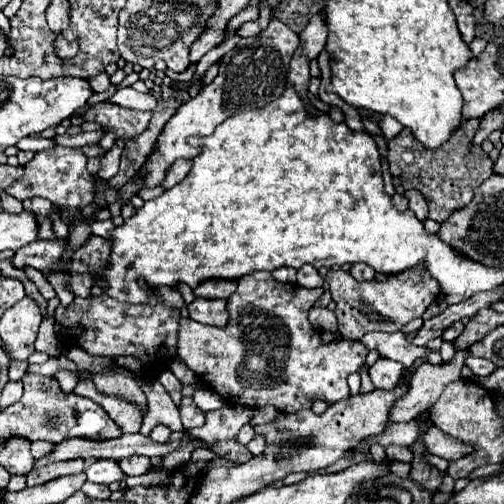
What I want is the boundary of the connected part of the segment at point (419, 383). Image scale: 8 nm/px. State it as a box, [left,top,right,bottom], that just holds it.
[391,350,469,422]

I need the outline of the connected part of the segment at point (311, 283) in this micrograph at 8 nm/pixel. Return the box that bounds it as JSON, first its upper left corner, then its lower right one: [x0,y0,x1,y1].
[297,264,323,288]

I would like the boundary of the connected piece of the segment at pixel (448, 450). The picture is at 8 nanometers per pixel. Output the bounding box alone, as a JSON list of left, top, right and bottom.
[421,424,471,460]

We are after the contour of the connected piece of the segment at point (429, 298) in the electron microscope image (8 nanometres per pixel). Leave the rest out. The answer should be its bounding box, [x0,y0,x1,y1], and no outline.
[327,268,441,340]

